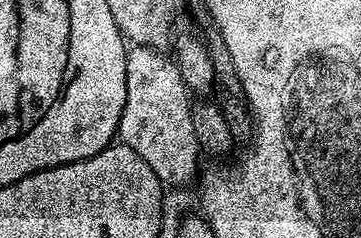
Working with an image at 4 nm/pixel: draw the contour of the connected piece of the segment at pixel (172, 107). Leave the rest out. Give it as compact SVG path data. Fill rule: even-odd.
M132 45L128 49L125 108L121 112L117 138L122 145L133 148L133 152L153 168L159 181L168 187L183 186L194 180L195 173L196 178L200 173L201 149L190 115L192 101L185 80L181 80L178 65L166 53L149 46Z

